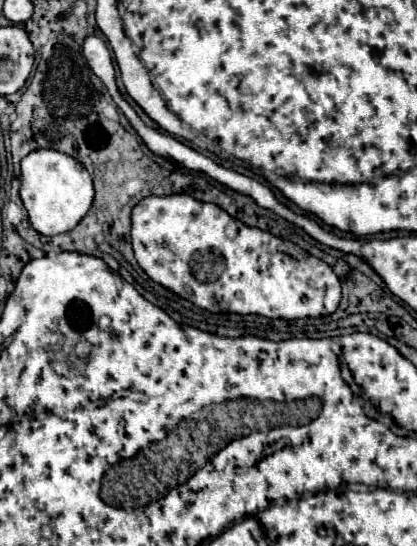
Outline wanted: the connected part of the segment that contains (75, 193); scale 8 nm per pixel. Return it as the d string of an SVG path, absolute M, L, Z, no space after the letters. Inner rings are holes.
M33 150L21 160L21 198L31 226L43 236L73 230L93 204L93 182L85 166L57 150Z

